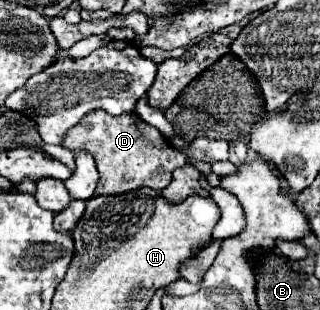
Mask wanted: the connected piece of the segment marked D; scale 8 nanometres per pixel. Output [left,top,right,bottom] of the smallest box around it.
[64,111,186,195]

